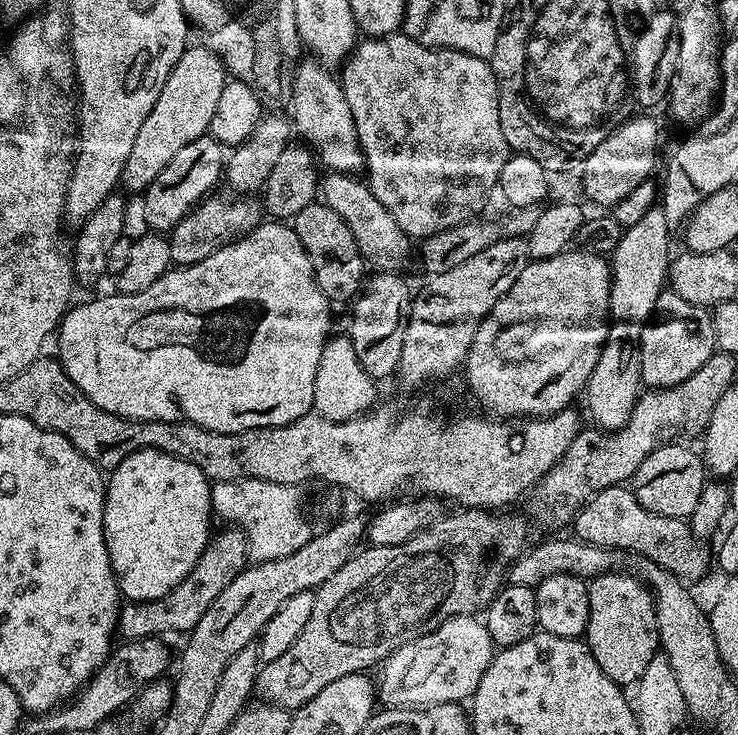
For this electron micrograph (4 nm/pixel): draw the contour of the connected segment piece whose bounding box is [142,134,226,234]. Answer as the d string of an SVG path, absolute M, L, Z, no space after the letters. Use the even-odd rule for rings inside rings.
M211 134L199 136L194 142L182 146L182 150L170 158L166 170L162 170L162 174L158 174L158 178L154 178L142 193L147 227L161 234L171 233L172 228L178 226L178 222L182 222L182 218L186 218L186 214L215 189L212 187L222 180L225 168L225 145L218 143Z

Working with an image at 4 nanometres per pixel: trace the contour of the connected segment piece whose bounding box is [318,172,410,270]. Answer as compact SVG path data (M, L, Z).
M328 172L327 175L319 181L318 184L318 192L322 197L323 203L326 203L330 206L330 210L334 210L334 214L338 214L338 218L342 218L342 222L346 222L346 226L350 226L350 234L354 234L354 242L358 242L358 250L363 254L365 261L369 265L375 266L377 269L384 270L389 266L396 266L392 264L400 264L404 259L408 256L408 244L410 244L410 237L404 233L402 230L402 226L398 226L398 222L394 222L394 214L390 214L390 210L386 210L386 206L382 206L382 202L378 202L378 198L374 198L374 194L372 193L372 189L368 187L367 183L359 175L349 174L346 172Z

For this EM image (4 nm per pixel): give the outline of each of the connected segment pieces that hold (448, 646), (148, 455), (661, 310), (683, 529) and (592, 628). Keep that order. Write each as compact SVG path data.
M451 616L425 636L406 642L379 665L379 703L384 708L429 708L467 701L478 690L493 655L494 645L483 619Z
M143 448L111 469L104 494L104 541L121 597L135 602L157 600L170 594L170 590L174 590L174 586L178 586L199 562L213 531L212 520L212 484L198 466L153 448Z
M664 290L657 300L658 317L643 325L640 336L640 379L648 388L673 388L678 382L686 382L690 374L698 371L708 359L718 350L714 334L712 312L706 308L699 308L686 298L678 298L671 290Z
M631 487L604 488L576 513L575 535L581 541L597 544L603 548L621 548L638 556L650 558L658 566L670 570L685 582L700 580L710 568L710 552L696 539L687 519L679 520L646 510L632 495Z
M628 570L601 572L588 584L590 618L586 643L594 654L594 662L602 666L602 674L615 684L632 686L661 651L656 604L647 584Z

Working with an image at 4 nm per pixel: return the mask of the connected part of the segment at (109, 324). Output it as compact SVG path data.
M261 222L252 231L232 240L226 246L214 250L210 258L183 266L173 266L146 290L138 294L117 291L116 296L100 296L97 300L88 300L85 304L77 303L64 313L58 329L60 336L60 365L66 374L102 410L110 414L124 416L128 420L188 420L191 424L202 426L211 432L245 432L251 428L277 428L286 426L298 418L313 411L314 378L318 374L318 362L322 358L324 341L329 339L328 308L330 302L322 294L314 278L310 258L304 249L304 243L298 238L295 227L284 222Z

